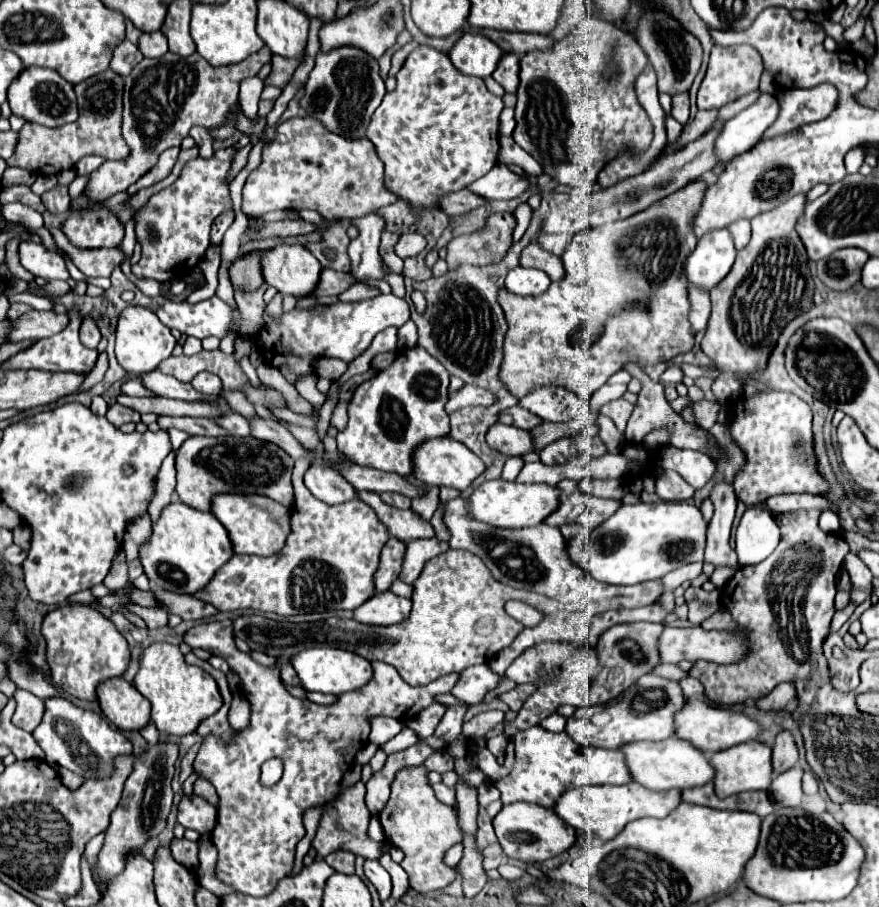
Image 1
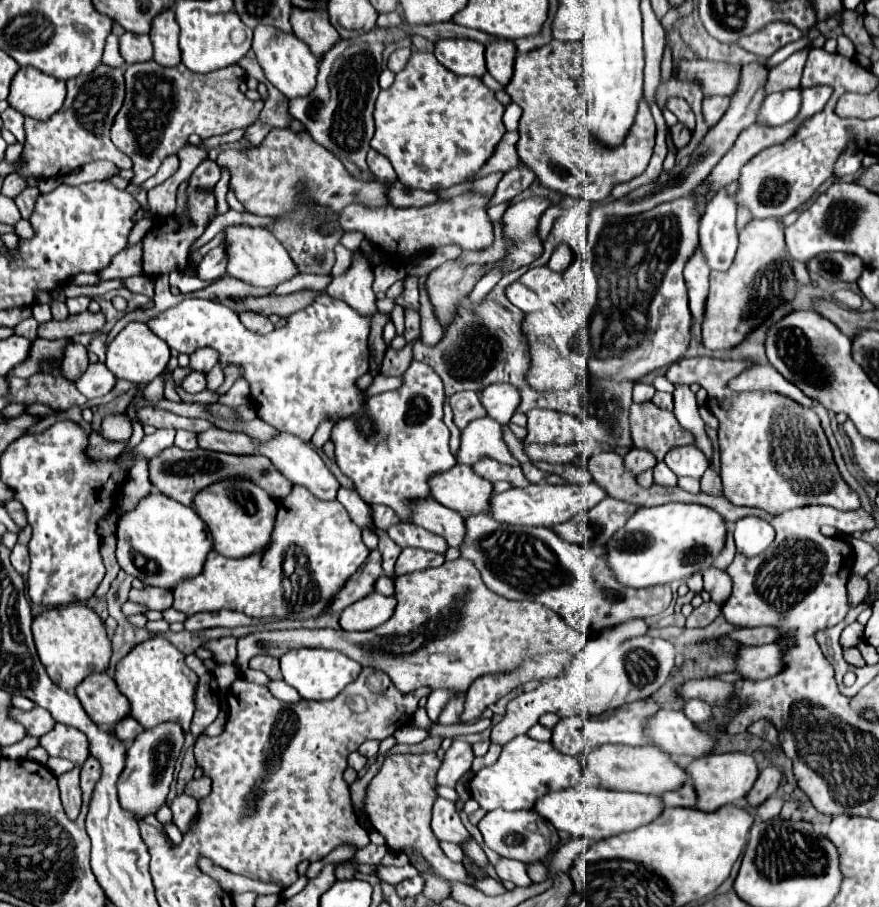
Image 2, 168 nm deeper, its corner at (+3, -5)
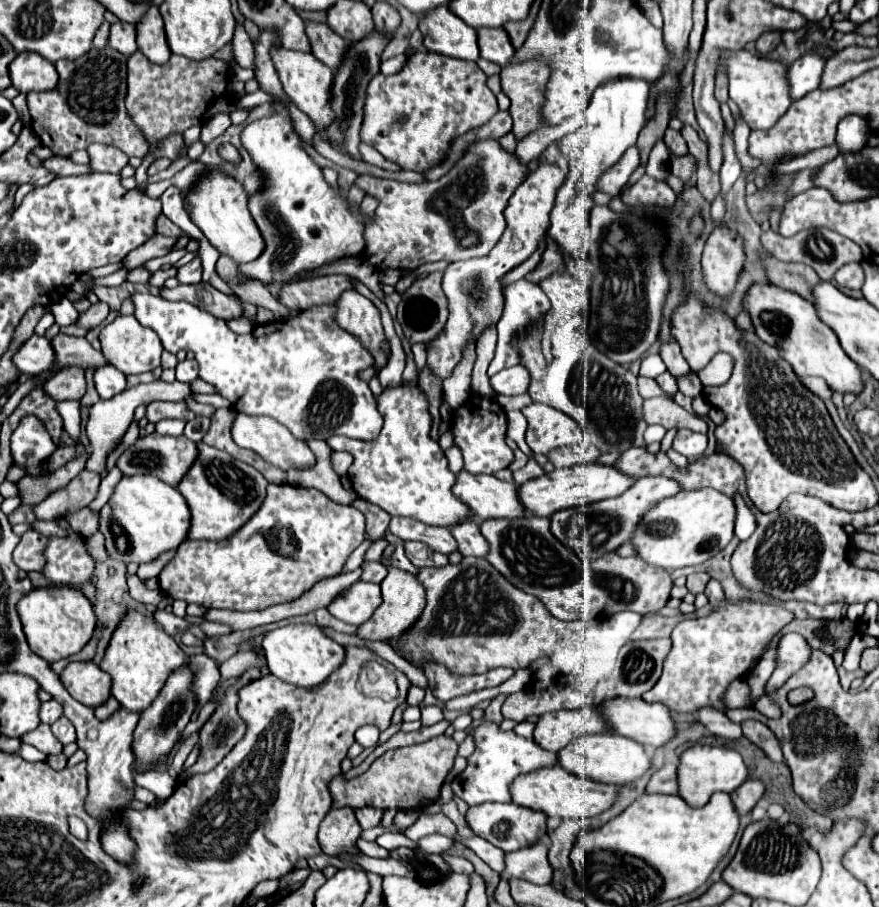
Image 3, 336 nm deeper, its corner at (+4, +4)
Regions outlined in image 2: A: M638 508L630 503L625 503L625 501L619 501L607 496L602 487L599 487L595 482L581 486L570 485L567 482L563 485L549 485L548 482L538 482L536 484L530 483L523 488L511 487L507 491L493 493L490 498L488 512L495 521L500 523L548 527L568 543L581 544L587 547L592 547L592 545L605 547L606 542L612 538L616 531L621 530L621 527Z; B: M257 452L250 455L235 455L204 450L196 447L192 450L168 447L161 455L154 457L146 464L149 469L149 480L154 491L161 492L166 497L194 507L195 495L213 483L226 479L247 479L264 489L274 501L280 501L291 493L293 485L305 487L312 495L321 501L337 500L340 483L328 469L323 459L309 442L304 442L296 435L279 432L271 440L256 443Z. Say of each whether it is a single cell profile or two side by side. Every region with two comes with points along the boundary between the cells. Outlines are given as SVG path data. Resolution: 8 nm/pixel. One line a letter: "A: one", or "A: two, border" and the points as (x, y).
A: two, border (607, 496), (604, 496), (591, 508), (576, 513), (566, 520), (556, 523), (551, 528)
B: two, border (257, 452), (259, 451), (267, 456), (272, 464), (293, 484)

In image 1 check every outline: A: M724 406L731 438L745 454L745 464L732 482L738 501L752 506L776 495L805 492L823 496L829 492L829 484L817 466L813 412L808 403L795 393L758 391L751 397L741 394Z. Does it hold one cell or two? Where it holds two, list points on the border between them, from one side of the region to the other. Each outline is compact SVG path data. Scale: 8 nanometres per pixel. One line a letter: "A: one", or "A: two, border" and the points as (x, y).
A: one

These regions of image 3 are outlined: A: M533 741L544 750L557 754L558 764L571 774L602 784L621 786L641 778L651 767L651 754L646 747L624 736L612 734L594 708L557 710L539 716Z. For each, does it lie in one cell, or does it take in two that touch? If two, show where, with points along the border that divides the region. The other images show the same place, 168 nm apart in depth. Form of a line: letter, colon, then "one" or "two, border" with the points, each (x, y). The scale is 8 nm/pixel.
A: two, border (608, 731), (578, 735), (556, 753)

